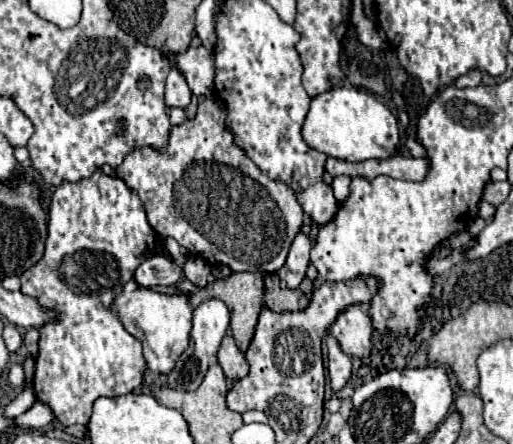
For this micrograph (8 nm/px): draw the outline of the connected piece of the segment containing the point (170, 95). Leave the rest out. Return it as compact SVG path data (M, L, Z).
M173 66L169 76L167 76L167 84L165 84L165 102L167 106L179 106L179 108L187 108L191 100L191 90L187 86L185 76Z

